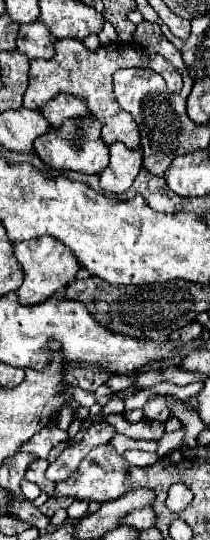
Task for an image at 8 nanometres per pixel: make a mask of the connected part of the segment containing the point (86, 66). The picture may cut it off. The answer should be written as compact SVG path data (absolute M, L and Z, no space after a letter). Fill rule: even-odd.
M63 38L63 40L55 42L55 56L51 60L31 60L29 88L27 88L25 96L23 96L23 106L39 110L39 108L43 108L45 102L49 102L59 92L73 94L77 98L85 98L87 106L95 114L95 118L103 120L103 124L105 124L103 130L101 130L101 138L103 138L105 144L123 142L129 148L137 148L139 146L139 128L137 128L135 120L131 118L131 114L123 112L117 106L117 100L113 96L111 76L113 76L115 70L119 70L123 66L155 70L157 74L161 74L165 78L167 88L171 92L179 92L181 90L181 84L183 84L181 82L181 74L163 56L143 56L137 50L133 50L131 46L125 46L125 44L123 44L123 48L121 48L121 44L109 44L109 46L101 46L97 52L89 52L83 46L81 40L77 40L77 38ZM103 80L107 82L107 90L103 86Z

